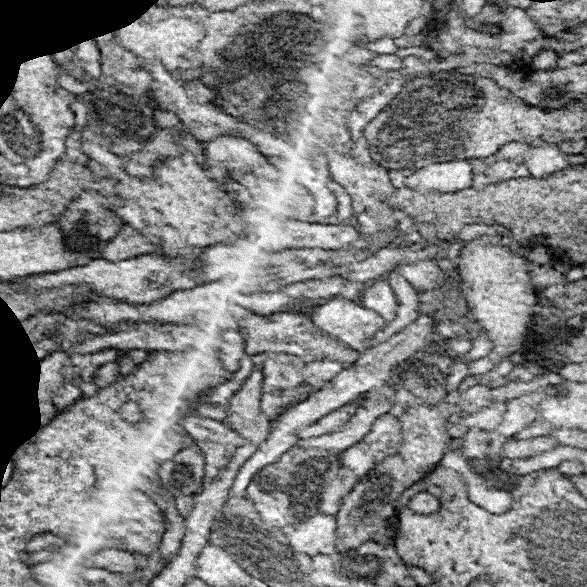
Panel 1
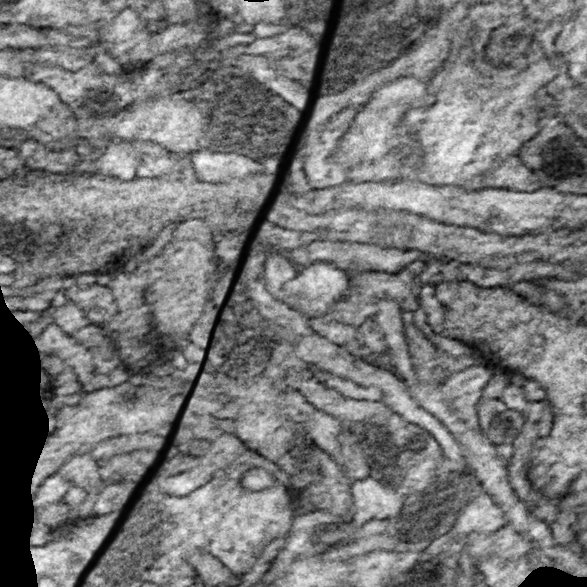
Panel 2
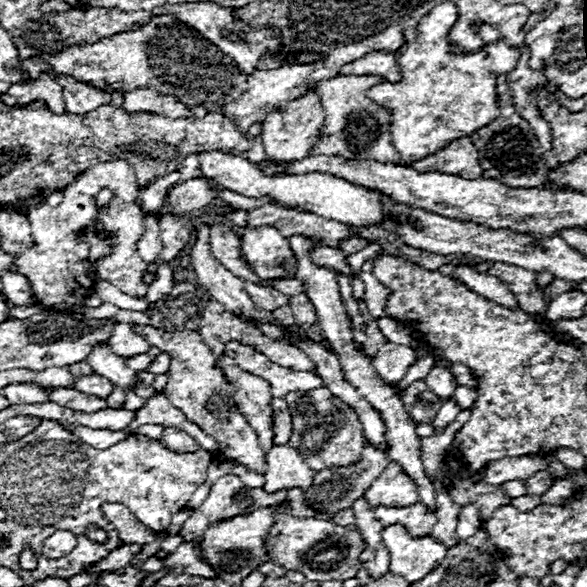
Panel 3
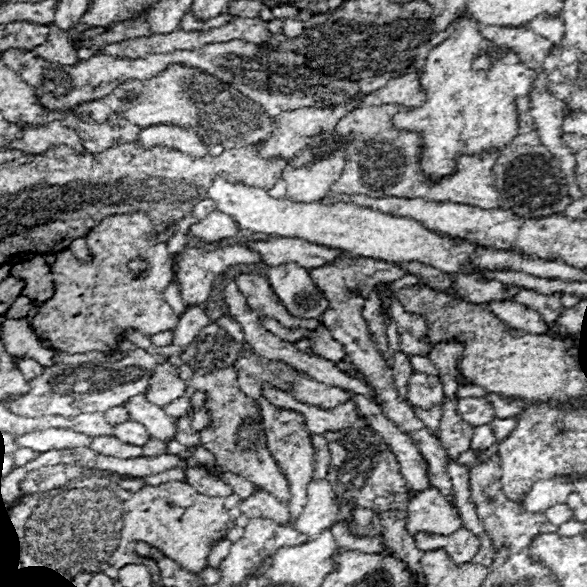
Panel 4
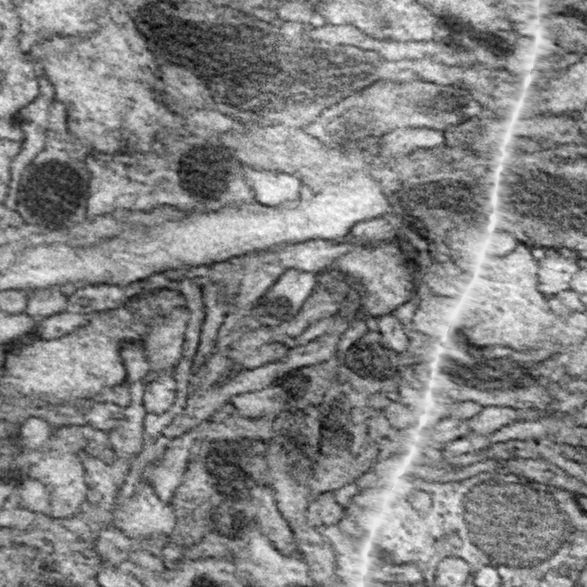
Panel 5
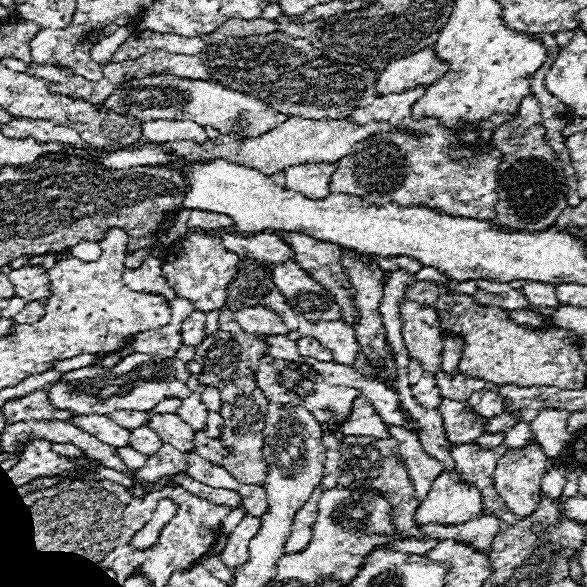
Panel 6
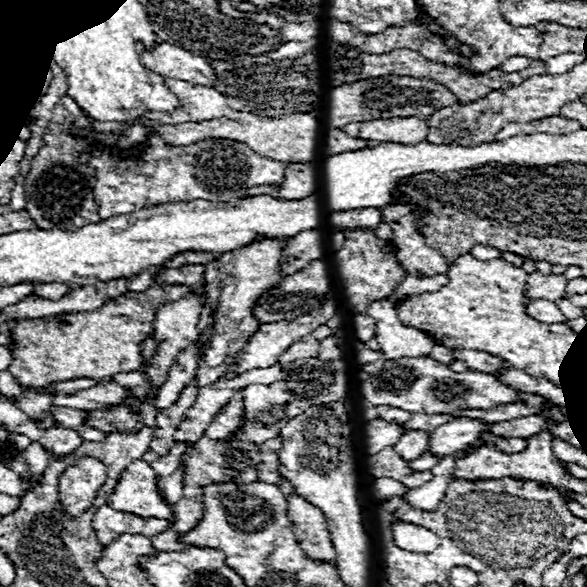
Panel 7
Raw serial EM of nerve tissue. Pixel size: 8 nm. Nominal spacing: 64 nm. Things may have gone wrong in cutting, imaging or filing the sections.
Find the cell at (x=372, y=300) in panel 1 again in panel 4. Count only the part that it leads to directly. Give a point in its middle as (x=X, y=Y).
(x=256, y=289)

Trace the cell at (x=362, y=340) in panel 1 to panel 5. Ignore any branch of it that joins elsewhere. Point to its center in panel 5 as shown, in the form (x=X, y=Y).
(x=285, y=300)

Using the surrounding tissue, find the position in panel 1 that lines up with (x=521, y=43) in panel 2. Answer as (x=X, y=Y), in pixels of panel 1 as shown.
(x=106, y=113)

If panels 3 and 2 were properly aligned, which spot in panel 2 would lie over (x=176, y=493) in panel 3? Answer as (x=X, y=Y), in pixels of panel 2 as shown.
(x=258, y=534)

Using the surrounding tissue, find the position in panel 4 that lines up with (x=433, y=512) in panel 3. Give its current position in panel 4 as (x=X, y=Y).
(x=469, y=542)

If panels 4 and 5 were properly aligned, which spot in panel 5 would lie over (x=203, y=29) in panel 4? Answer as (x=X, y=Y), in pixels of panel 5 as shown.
(x=381, y=35)

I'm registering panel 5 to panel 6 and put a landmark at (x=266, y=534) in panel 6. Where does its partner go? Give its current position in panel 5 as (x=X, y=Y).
(x=318, y=540)

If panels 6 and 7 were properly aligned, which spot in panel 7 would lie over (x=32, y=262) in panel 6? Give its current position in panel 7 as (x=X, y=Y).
(x=544, y=262)

